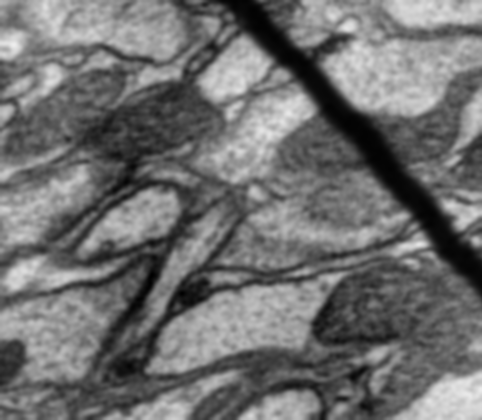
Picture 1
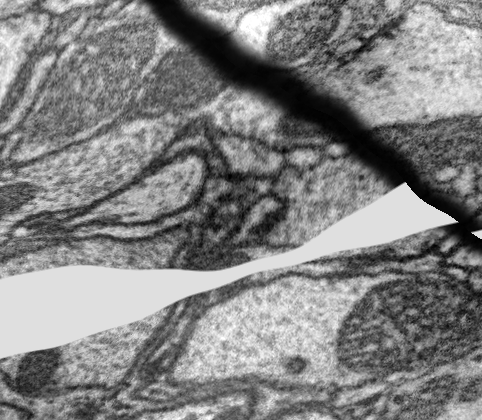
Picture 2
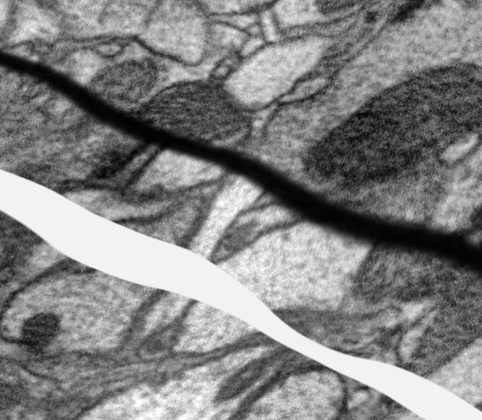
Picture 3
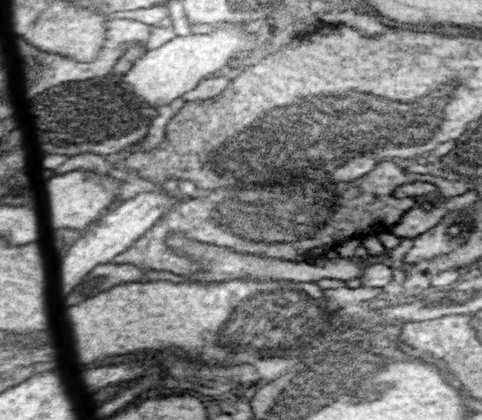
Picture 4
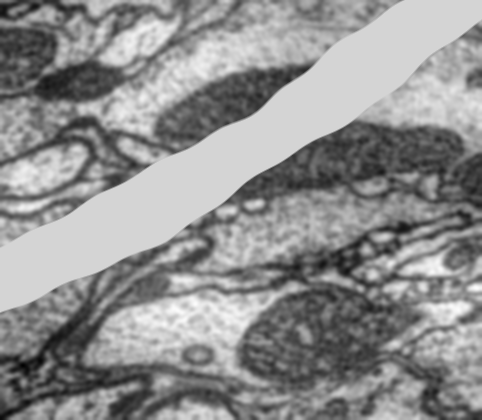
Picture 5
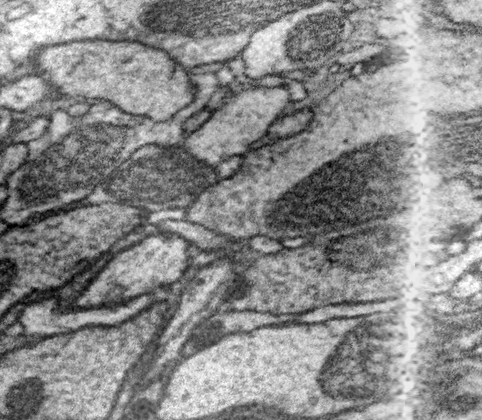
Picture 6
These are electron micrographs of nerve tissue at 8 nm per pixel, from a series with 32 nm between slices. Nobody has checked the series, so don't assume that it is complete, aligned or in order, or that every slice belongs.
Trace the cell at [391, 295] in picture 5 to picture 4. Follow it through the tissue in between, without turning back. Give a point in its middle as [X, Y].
[376, 276]

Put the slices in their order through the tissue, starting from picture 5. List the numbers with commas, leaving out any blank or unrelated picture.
5, 2, 6, 1, 3, 4

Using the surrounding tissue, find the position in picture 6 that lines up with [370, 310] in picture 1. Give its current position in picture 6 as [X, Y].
[375, 363]

